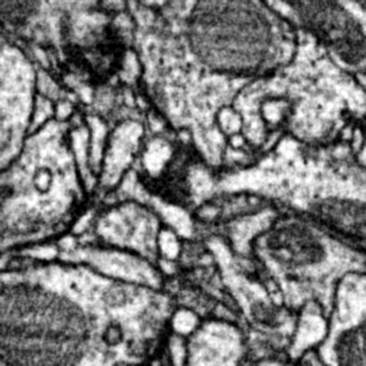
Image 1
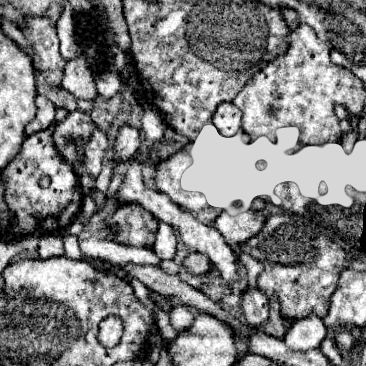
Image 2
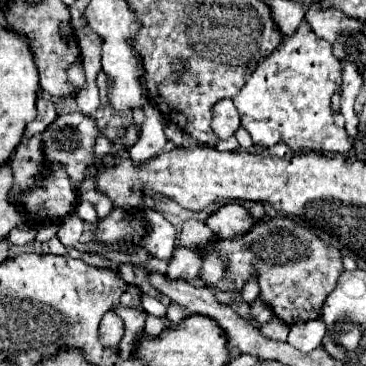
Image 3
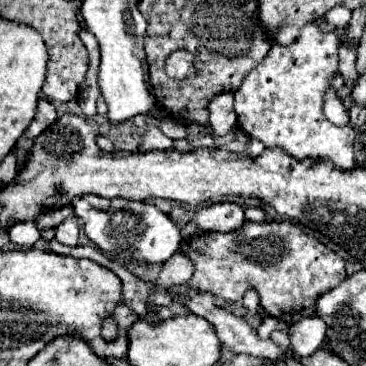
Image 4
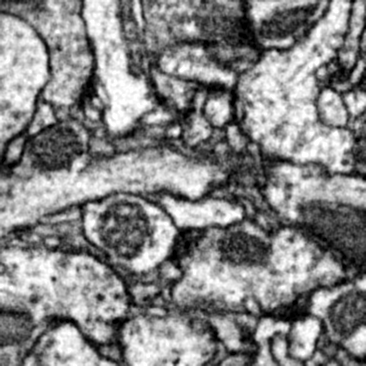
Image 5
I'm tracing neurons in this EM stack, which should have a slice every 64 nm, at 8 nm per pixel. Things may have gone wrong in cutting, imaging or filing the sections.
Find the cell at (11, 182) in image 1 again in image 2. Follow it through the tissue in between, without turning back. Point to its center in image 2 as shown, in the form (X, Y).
(33, 210)

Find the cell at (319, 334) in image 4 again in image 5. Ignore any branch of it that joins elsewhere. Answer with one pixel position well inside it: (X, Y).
(305, 331)

